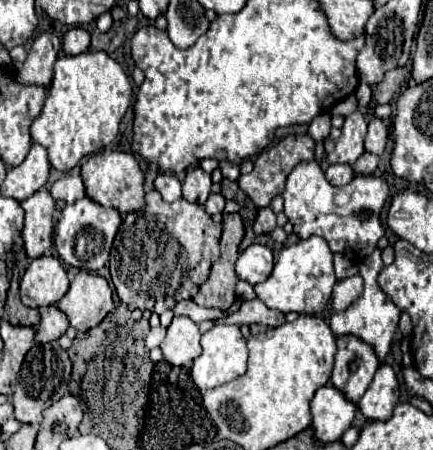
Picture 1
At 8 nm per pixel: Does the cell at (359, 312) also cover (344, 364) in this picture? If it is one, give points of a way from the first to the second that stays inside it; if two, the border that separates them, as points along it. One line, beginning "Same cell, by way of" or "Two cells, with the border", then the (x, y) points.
Two cells, with the border (336, 339), (345, 335), (354, 335), (357, 339), (361, 339), (361, 341), (373, 347), (377, 359), (382, 364)

